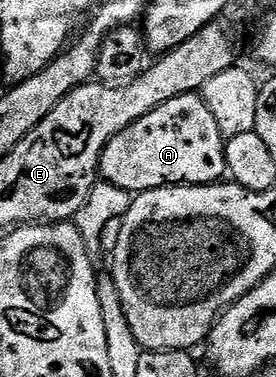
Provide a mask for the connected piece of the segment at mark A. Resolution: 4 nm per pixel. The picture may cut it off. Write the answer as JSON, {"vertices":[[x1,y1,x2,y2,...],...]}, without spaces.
{"vertices":[[199,92,178,95,150,115,142,115,127,133,108,141,100,160,103,180,122,190,137,194,166,185,211,185,227,172,226,139,214,114]]}

